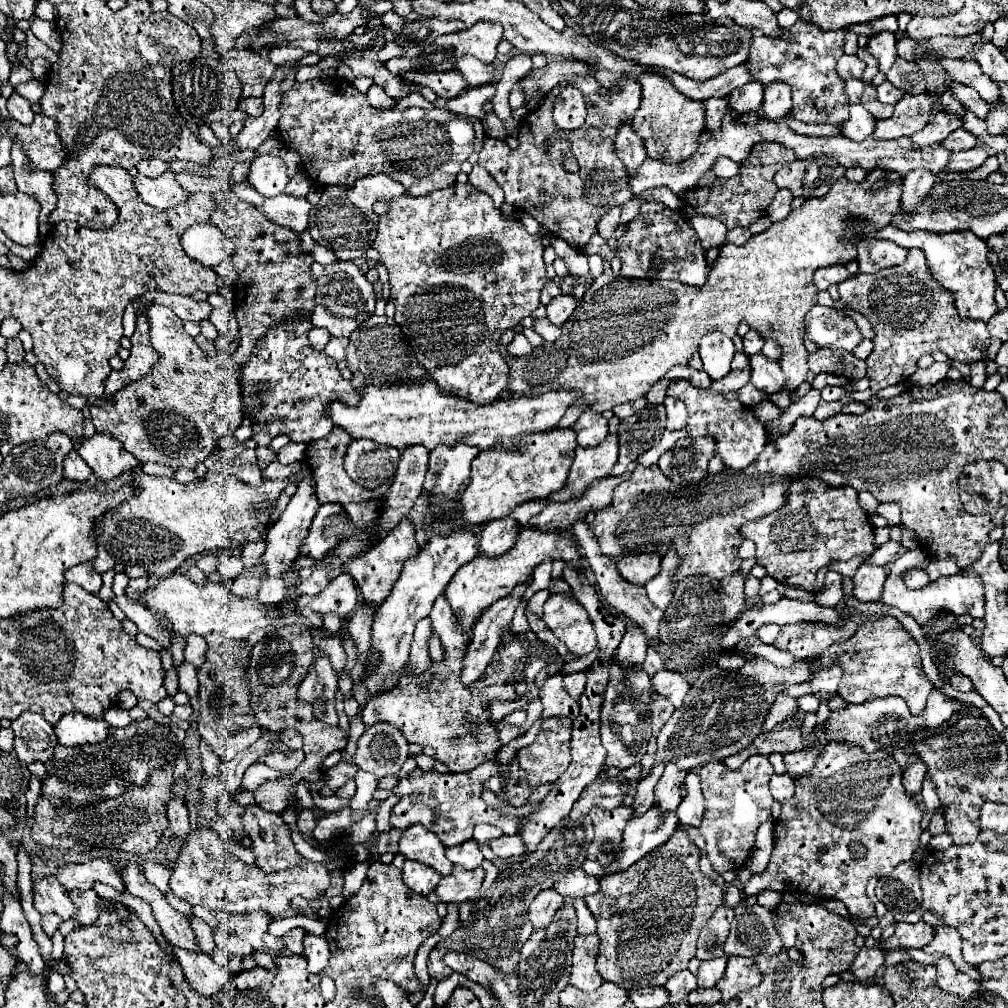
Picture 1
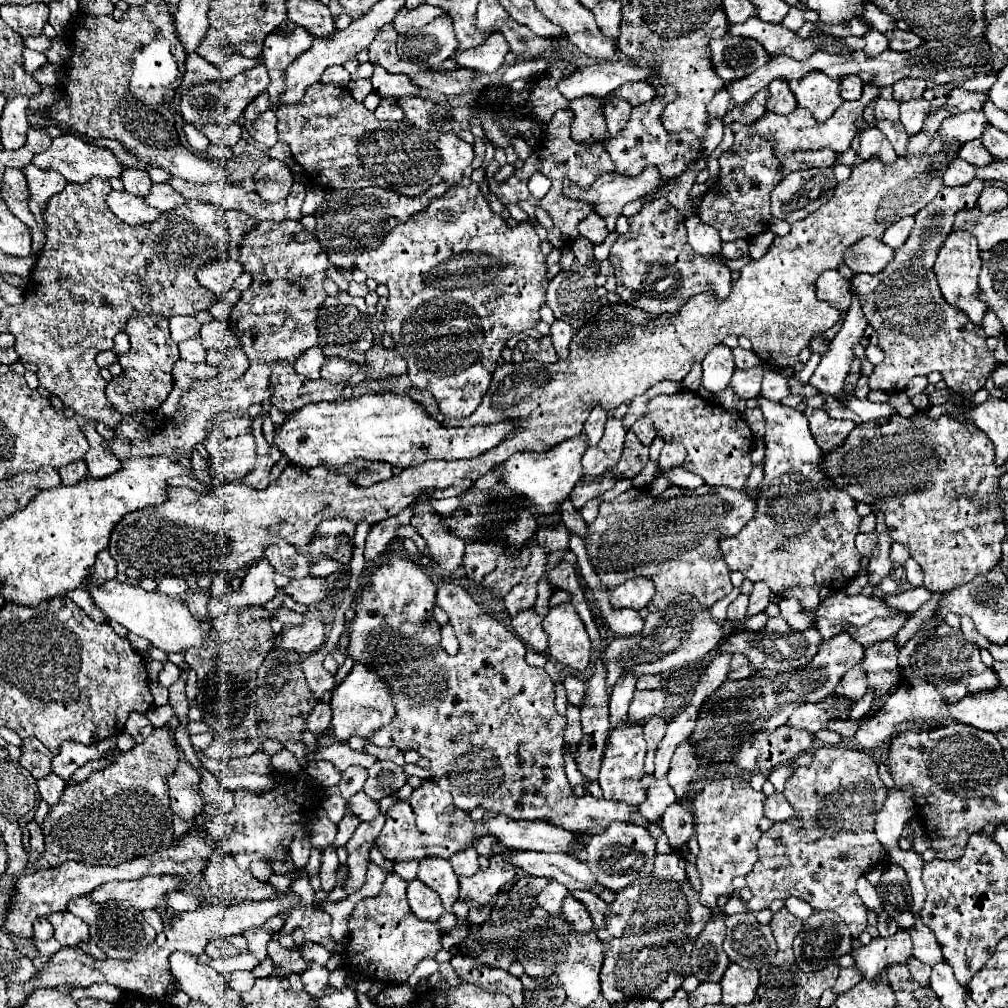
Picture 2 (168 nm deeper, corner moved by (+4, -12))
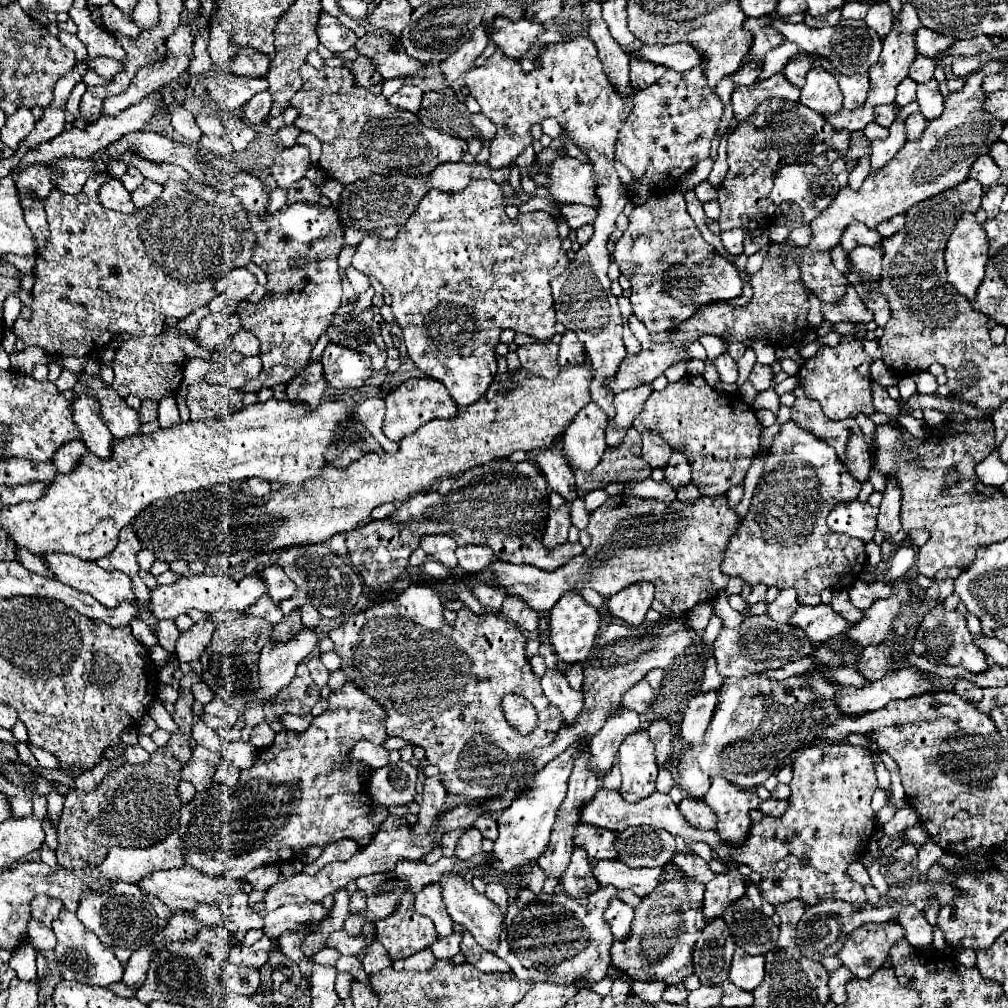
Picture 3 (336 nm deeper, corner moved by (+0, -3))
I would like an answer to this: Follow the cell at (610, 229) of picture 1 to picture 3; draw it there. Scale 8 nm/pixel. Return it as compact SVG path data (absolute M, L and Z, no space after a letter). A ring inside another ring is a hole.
M564 205L560 211L566 215L570 229L578 229L586 223L594 223L596 219L596 209L586 205Z

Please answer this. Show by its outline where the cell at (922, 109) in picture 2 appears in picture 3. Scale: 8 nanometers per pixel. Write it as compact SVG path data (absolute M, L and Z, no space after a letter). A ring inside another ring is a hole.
M930 79L930 81L918 85L918 99L916 99L916 103L920 105L920 113L926 119L936 119L942 113L944 97L942 97L942 93L938 89L936 79Z

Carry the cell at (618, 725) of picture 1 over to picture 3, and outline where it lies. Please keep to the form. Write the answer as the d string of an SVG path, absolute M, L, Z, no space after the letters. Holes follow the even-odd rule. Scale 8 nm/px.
M646 729L630 733L618 747L618 769L622 773L620 795L628 803L636 803L654 793L658 765L654 757L654 743Z

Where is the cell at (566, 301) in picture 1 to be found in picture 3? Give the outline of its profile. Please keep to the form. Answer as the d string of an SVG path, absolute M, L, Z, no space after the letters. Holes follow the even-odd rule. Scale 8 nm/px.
M566 331L562 335L562 341L560 341L560 355L558 355L558 363L560 367L566 367L566 365L572 365L572 363L578 363L584 359L584 345L578 341L576 333L574 331Z

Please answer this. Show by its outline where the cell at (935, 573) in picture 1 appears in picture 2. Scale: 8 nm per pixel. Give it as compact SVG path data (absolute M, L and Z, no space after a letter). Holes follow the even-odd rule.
M912 588L908 592L894 594L894 596L882 596L882 598L886 600L886 604L890 604L890 608L898 608L904 612L916 612L922 604L930 600L930 592L926 588Z

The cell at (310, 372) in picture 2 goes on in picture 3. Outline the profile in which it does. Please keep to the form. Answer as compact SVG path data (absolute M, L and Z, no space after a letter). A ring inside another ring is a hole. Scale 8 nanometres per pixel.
M320 359L310 361L290 383L286 385L286 395L290 401L304 401L310 407L316 407L322 401L322 393L326 391L328 381L324 377L324 369Z

